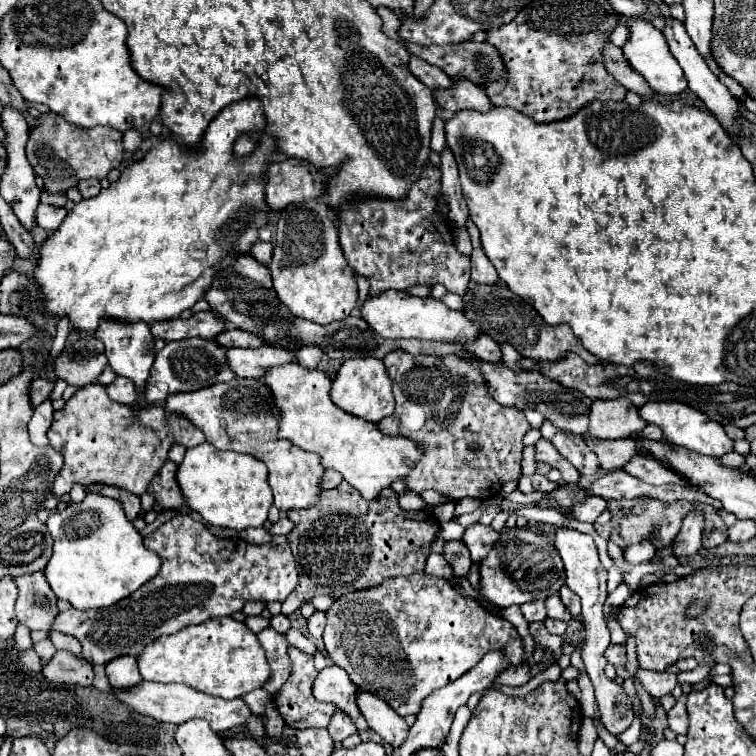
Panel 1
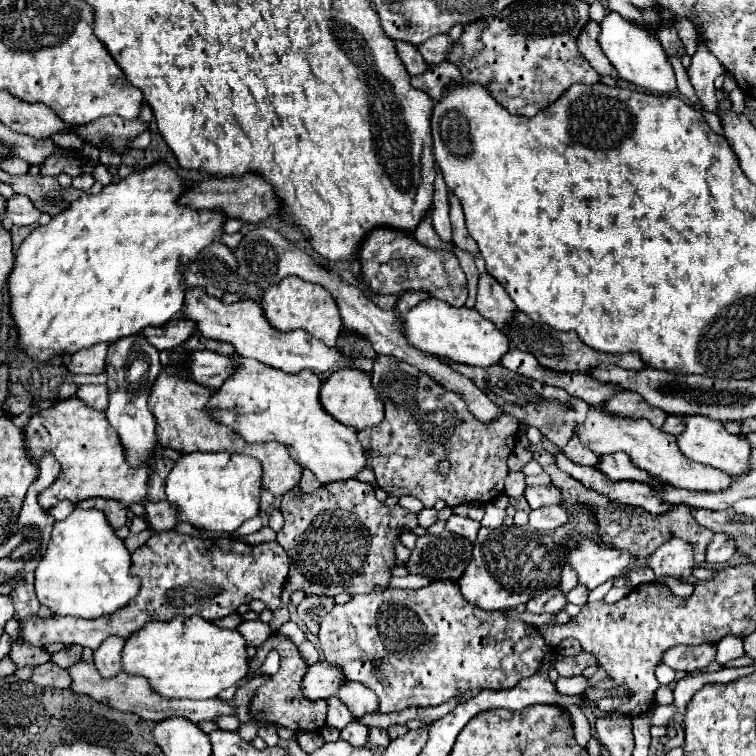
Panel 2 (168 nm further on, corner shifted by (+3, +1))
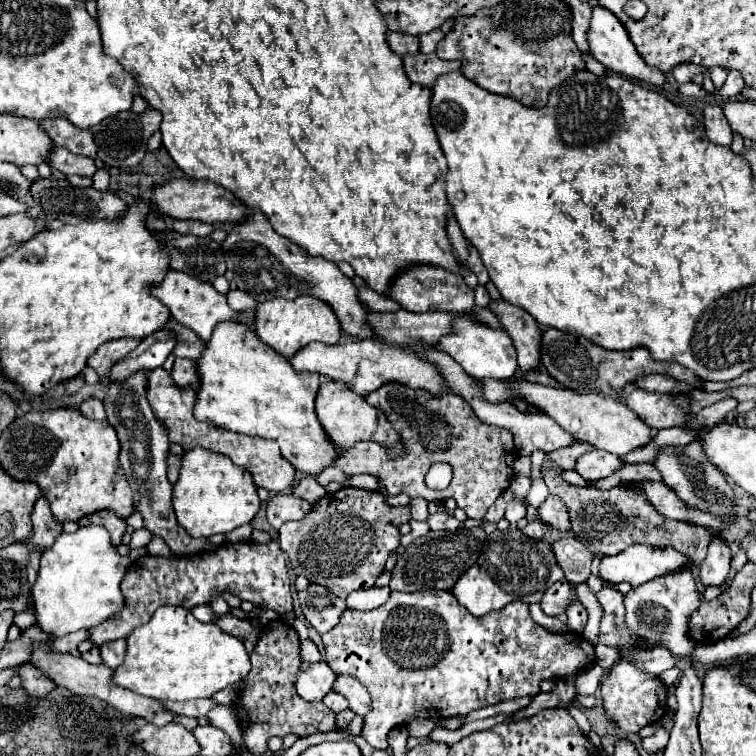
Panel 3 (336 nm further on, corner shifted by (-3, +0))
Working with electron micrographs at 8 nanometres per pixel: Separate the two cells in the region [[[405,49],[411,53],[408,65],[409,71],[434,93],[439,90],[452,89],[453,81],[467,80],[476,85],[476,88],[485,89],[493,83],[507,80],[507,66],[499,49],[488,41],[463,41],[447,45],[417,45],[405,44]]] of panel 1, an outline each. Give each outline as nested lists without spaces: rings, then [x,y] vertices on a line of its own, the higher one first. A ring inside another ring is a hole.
[[[463,41],[447,45],[417,45],[414,43],[405,44],[405,49],[411,56],[418,57],[436,67],[440,67],[453,81],[467,80],[476,85],[476,88],[485,89],[493,83],[500,83],[507,80],[507,66],[504,66],[504,58],[500,55],[499,49],[488,41]]]
[[[410,56],[408,69],[418,81],[429,87],[433,93],[439,90],[452,89],[453,87],[453,79],[450,79],[446,72],[418,57]]]

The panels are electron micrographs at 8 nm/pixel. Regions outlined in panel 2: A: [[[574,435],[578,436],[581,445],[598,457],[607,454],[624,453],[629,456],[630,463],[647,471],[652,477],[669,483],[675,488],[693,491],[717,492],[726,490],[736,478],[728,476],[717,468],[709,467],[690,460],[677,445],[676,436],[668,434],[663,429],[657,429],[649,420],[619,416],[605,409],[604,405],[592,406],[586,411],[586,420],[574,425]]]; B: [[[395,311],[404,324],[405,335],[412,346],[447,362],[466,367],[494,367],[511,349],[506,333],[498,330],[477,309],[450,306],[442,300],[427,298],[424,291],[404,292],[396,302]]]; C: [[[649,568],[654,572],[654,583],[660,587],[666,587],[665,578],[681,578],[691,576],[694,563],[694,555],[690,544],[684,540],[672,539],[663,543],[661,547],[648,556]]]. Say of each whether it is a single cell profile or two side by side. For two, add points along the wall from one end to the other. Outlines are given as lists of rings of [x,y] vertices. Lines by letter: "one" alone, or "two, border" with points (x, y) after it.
A: one
B: two, border (426, 298), (406, 311), (397, 313)
C: one

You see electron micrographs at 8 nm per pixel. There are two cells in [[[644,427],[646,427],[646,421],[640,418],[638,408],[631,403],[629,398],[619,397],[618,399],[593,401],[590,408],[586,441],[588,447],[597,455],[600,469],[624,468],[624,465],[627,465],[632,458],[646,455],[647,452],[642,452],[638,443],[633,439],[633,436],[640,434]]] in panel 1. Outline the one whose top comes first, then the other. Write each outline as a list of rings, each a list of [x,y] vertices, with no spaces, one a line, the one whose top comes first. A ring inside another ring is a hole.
[[[627,397],[593,401],[586,436],[600,440],[619,440],[640,434],[646,421]]]
[[[586,436],[587,445],[597,455],[600,469],[614,470],[624,468],[629,461],[640,455],[646,455],[639,449],[633,436],[619,440],[600,440]]]

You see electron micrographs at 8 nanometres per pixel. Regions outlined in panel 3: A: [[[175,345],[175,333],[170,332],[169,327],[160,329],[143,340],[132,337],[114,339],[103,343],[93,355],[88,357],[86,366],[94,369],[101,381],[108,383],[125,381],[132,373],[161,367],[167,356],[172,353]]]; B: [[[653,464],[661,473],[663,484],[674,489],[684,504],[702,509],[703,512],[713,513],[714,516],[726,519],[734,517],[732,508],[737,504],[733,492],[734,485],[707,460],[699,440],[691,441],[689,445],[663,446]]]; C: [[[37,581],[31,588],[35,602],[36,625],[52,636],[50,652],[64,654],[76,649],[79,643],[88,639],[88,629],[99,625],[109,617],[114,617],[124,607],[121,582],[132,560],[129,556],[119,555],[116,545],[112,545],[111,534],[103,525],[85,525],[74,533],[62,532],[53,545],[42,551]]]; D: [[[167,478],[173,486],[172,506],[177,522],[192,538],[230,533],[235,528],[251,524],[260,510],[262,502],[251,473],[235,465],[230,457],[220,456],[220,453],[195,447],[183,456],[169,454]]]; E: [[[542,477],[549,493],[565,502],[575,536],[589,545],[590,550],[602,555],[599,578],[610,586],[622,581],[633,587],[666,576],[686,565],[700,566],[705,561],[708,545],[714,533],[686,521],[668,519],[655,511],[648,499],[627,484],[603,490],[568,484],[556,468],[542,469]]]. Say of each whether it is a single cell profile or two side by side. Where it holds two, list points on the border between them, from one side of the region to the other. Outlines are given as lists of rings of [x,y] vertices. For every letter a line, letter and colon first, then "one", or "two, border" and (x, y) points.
A: two, border (142, 340), (133, 350), (110, 368), (107, 380)
B: one
C: two, border (87, 630), (79, 629), (52, 638)
D: two, border (182, 456), (178, 477), (174, 486)
E: two, border (602, 556), (616, 554), (631, 543), (643, 543), (675, 548), (686, 555), (692, 563)

